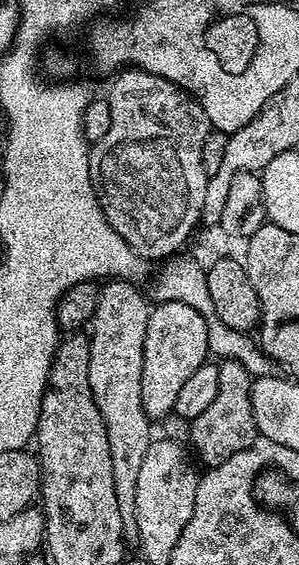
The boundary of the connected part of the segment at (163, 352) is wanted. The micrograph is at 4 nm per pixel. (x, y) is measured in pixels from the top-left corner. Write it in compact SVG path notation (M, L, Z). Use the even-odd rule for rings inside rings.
M163 300L150 312L150 323L144 344L144 368L142 369L142 403L144 412L152 420L161 420L174 413L176 395L180 388L196 372L207 365L208 324L206 317L188 304Z

